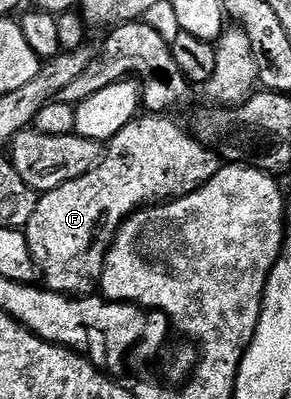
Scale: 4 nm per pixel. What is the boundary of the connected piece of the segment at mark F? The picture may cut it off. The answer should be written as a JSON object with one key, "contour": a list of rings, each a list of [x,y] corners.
{"contour":[[[148,113],[126,123],[107,142],[100,161],[89,173],[62,183],[37,200],[26,236],[43,288],[65,295],[91,294],[104,270],[108,248],[127,218],[137,209],[198,191],[221,167],[217,150],[197,141],[172,115]]]}

